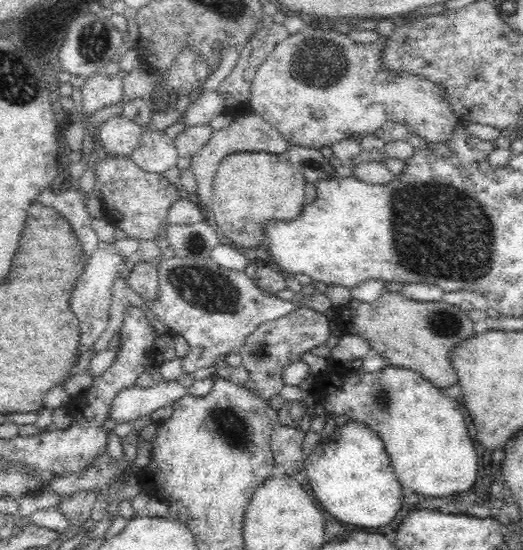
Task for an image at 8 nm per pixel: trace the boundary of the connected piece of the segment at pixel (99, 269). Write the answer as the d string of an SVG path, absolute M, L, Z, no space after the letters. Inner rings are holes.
M100 239L96 250L89 256L87 265L84 266L84 272L80 276L80 282L76 284L76 288L72 292L72 298L70 298L70 306L80 320L82 334L80 334L80 340L78 340L78 350L81 353L92 348L97 338L102 336L102 332L106 330L108 320L110 320L112 284L118 278L118 274L121 274L122 270L126 268L124 257L116 252L113 241L114 239Z

